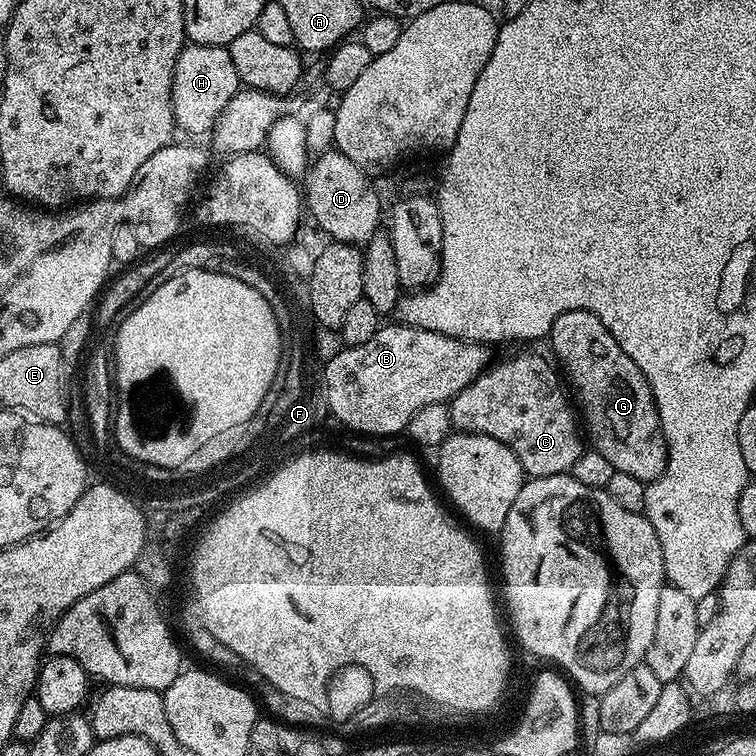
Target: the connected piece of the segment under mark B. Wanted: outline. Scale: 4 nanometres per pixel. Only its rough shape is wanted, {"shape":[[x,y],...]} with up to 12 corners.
{"shape":[[395,323],[342,347],[322,389],[353,433],[401,435],[490,363]]}

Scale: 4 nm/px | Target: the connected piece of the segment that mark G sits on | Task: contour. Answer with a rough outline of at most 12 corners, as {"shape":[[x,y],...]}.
{"shape":[[585,308],[556,316],[591,447],[651,482],[668,447],[652,391]]}

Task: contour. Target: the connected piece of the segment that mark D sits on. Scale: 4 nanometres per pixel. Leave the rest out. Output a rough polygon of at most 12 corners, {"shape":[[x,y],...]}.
{"shape":[[329,150],[307,171],[306,212],[337,244],[381,227],[373,177]]}

